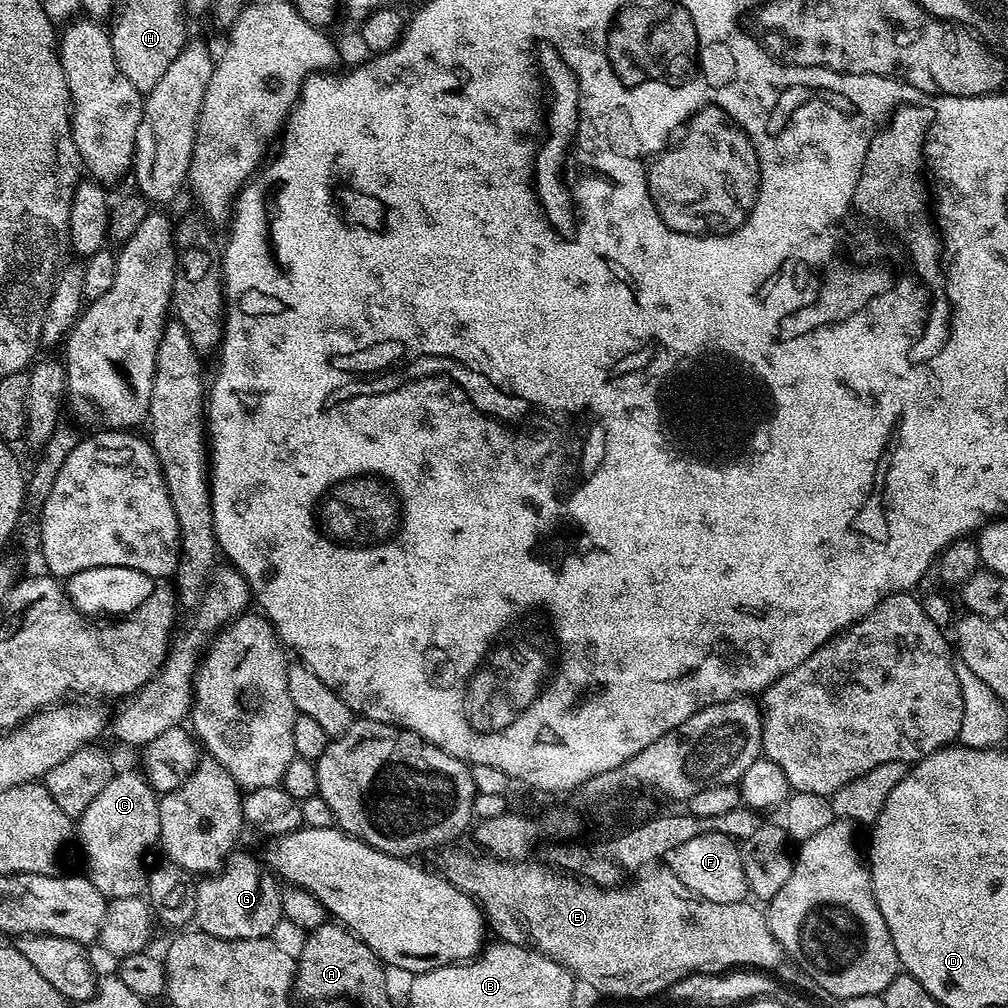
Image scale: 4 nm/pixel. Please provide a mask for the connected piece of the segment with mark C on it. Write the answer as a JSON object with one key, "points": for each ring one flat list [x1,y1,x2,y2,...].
{"points":[[117,771,106,790,78,818,74,832,78,840,80,836,88,881,105,898,114,901,141,895,150,873,144,869,144,855,160,839,160,796,143,771]]}

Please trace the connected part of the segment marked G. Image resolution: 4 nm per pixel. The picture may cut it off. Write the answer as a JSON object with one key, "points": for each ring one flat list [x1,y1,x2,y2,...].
{"points":[[233,855,222,871,205,876,196,885,198,906,195,927,214,938,267,940,282,924,282,888,263,859]]}

